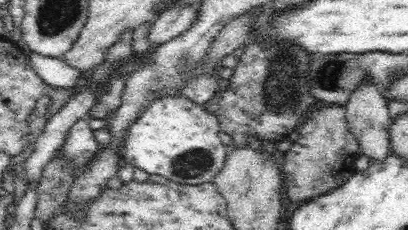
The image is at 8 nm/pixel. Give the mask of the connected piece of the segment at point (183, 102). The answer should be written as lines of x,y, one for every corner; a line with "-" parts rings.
182,94
176,97
155,99
128,129
126,143
122,150
122,161
133,165
135,169
143,169
149,175
158,174
179,184
200,185
213,182
216,174
225,164
227,153
230,151
230,148
221,143
218,137
220,131
216,115
207,111
204,104
192,103

